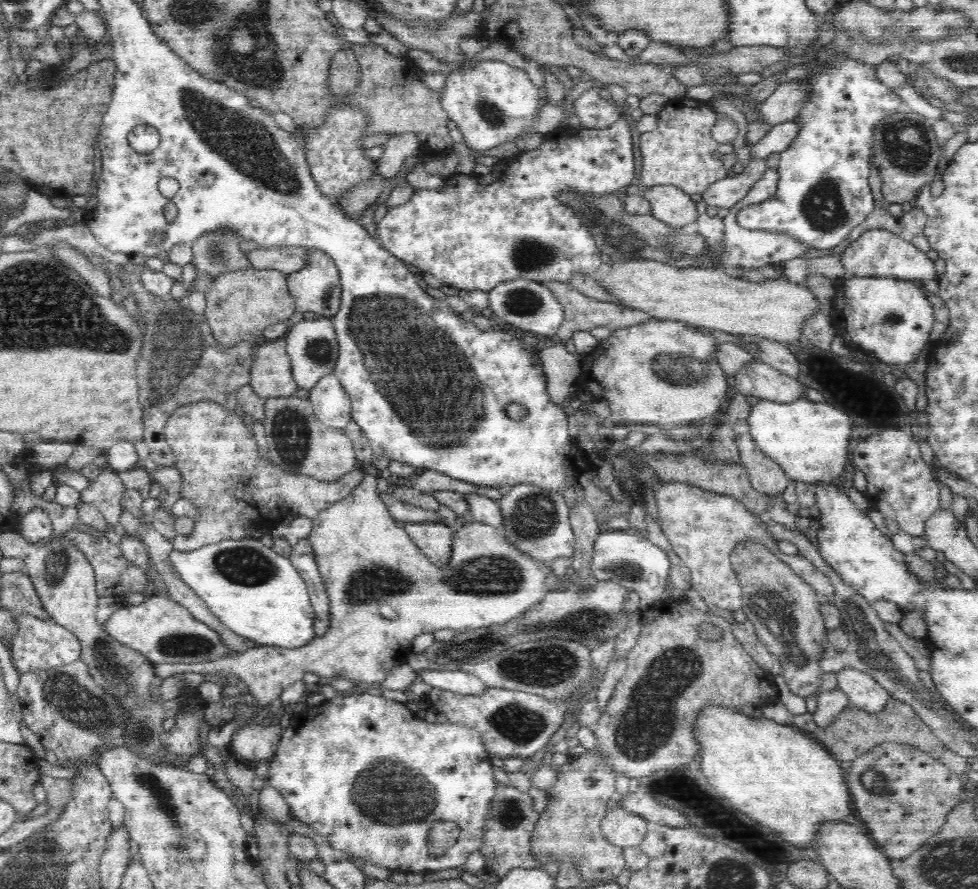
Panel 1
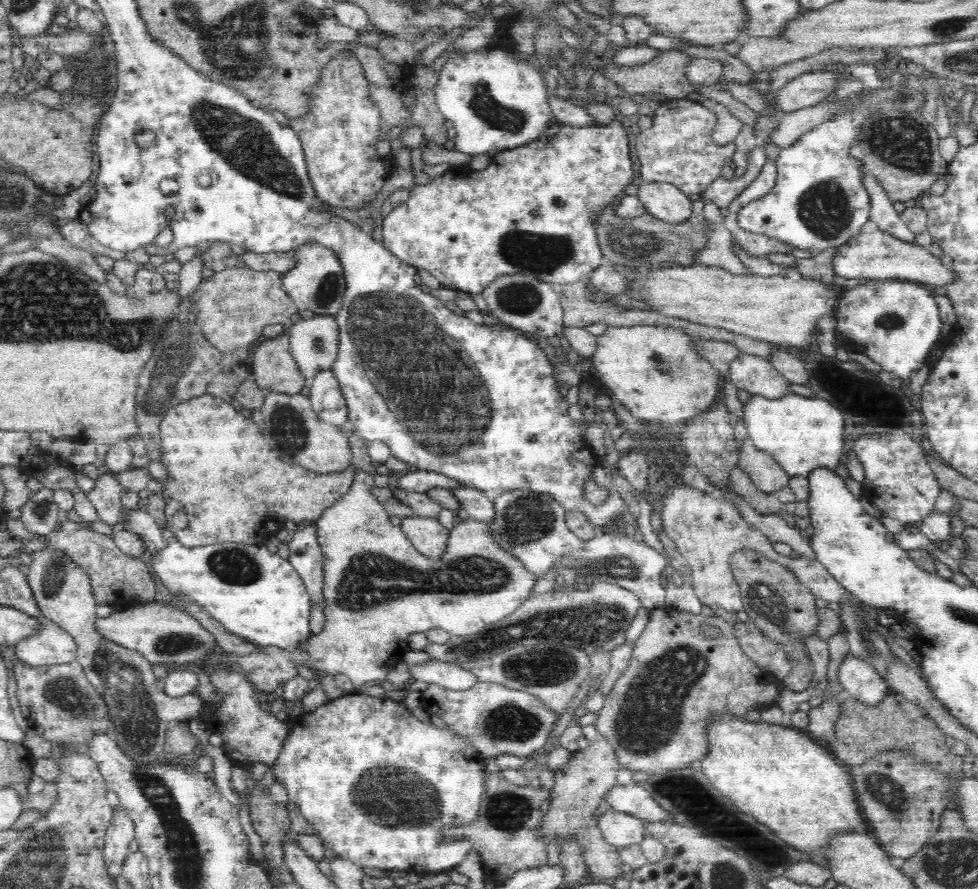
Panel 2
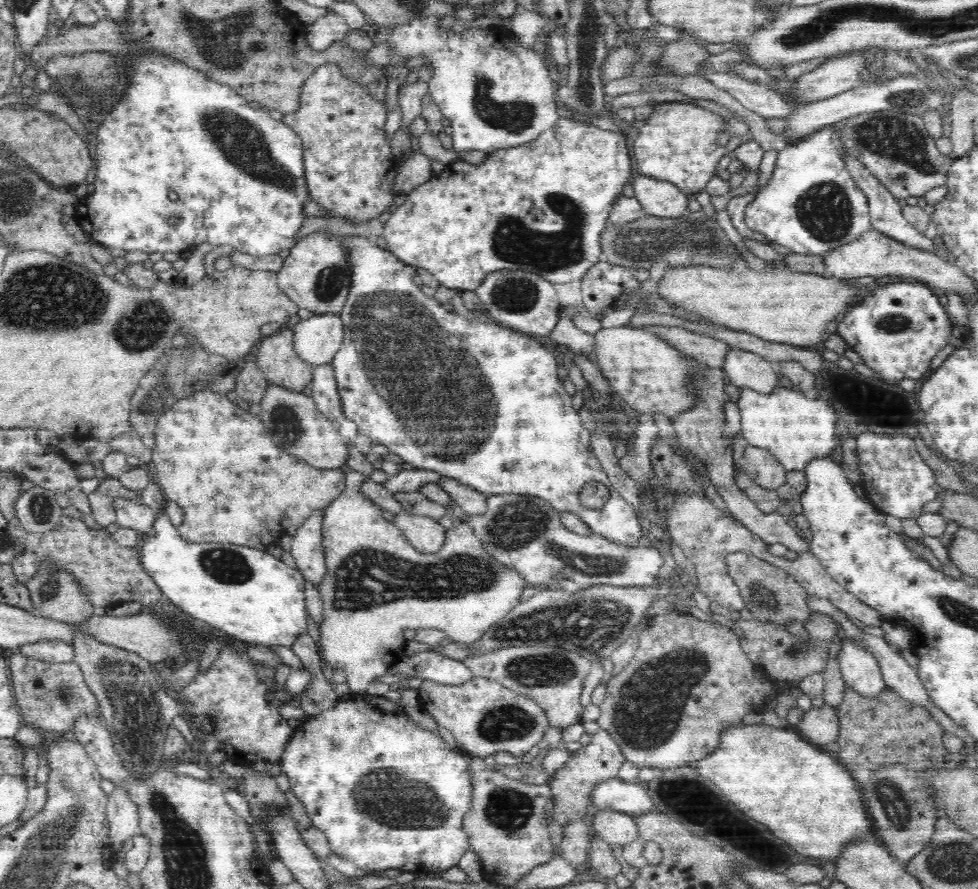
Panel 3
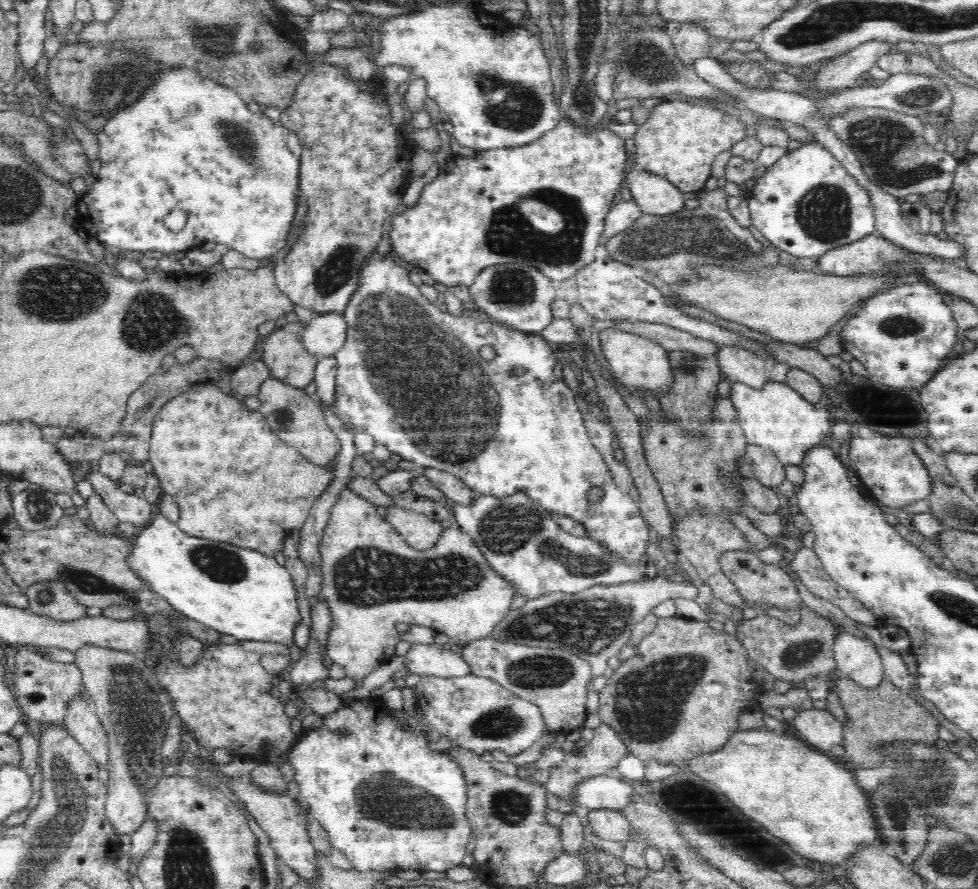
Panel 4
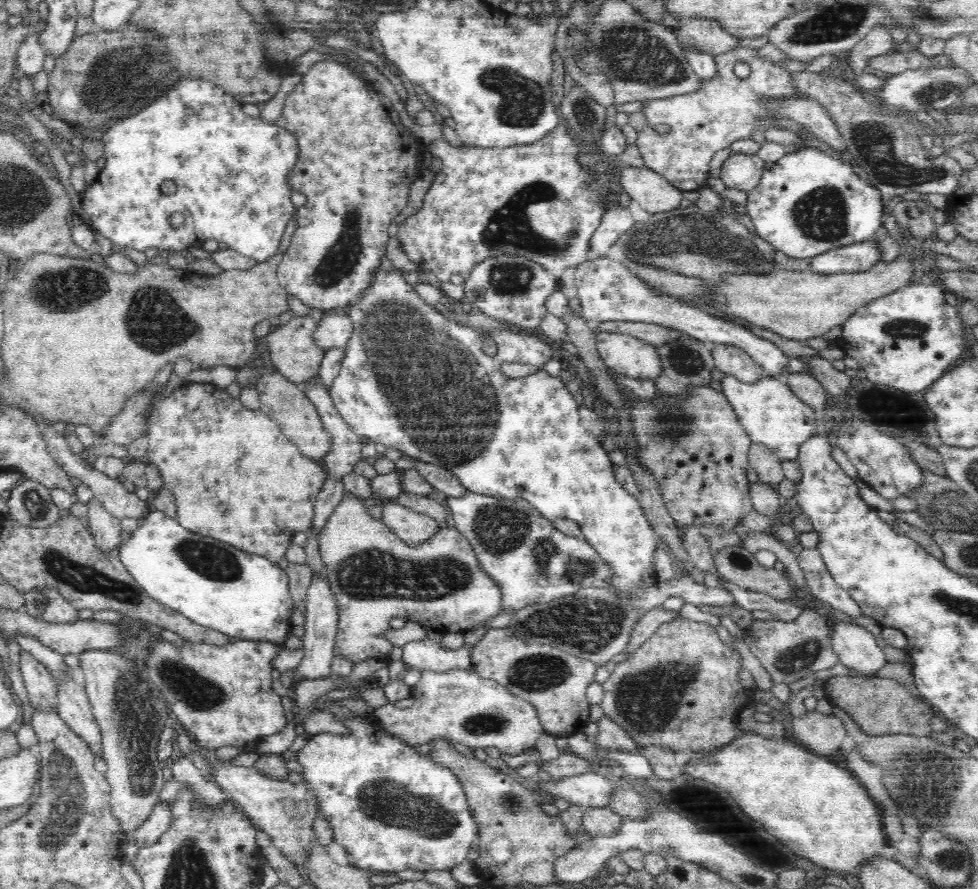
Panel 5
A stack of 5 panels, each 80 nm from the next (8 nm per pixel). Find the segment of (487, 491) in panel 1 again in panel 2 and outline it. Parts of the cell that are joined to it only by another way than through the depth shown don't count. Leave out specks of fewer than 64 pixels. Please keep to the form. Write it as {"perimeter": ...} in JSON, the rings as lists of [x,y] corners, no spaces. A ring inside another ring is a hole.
{"perimeter":[[[418,469],[414,472],[406,472],[401,478],[398,479],[395,488],[425,493],[426,491],[430,491],[431,488],[445,488],[454,491],[458,487],[464,486],[465,485],[461,484],[461,482],[450,478],[445,474]]]}

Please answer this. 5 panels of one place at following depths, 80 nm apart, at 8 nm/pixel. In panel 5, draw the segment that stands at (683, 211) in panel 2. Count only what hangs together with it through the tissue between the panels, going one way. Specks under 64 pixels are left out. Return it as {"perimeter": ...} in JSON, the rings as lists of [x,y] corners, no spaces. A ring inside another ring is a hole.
{"perimeter":[[[646,167],[622,168],[620,184],[623,192],[636,200],[642,210],[651,214],[674,211],[682,202],[680,189]]]}

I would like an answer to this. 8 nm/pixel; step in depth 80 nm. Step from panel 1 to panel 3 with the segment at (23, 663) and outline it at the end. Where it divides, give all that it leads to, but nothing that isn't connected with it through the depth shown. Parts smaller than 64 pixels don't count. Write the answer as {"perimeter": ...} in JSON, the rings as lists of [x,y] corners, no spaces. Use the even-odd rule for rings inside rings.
{"perimeter":[[[63,640],[30,642],[23,644],[19,649],[20,654],[51,664],[70,663],[75,656],[73,644],[66,644]]]}

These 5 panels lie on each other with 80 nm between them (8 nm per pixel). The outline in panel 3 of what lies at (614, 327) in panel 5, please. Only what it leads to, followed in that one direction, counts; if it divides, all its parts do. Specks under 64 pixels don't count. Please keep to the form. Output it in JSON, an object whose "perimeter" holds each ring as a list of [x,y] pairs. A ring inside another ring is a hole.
{"perimeter":[[[640,325],[652,334],[663,338],[672,348],[683,356],[690,356],[702,365],[723,368],[726,353],[731,349],[729,344],[706,335],[692,333],[680,327]]]}

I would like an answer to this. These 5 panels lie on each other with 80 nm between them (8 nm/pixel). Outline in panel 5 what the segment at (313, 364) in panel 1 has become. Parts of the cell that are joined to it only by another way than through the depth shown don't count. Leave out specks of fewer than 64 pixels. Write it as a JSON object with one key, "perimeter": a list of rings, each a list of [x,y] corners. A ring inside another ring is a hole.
{"perimeter":[[[342,312],[328,314],[319,319],[316,329],[312,332],[312,342],[321,350],[334,350],[348,344],[352,336],[352,319]]]}

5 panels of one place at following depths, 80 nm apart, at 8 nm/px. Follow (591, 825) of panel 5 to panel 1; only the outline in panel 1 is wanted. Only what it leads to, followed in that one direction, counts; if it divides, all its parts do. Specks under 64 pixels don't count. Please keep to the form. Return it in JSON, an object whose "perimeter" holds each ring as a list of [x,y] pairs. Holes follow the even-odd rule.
{"perimeter":[[[620,807],[606,811],[601,828],[608,842],[620,848],[639,846],[643,841],[650,822],[639,813],[628,812]]]}

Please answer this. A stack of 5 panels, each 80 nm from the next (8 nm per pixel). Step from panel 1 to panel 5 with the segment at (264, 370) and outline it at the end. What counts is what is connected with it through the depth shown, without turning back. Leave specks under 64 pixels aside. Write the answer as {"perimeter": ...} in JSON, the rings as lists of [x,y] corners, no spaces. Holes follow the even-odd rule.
{"perimeter":[[[295,316],[286,324],[276,324],[273,330],[266,335],[270,360],[277,374],[284,375],[288,382],[300,384],[302,381],[317,377],[320,372],[320,362],[324,358],[325,350],[315,346],[312,342],[312,332],[319,323],[318,318],[310,316]]]}

